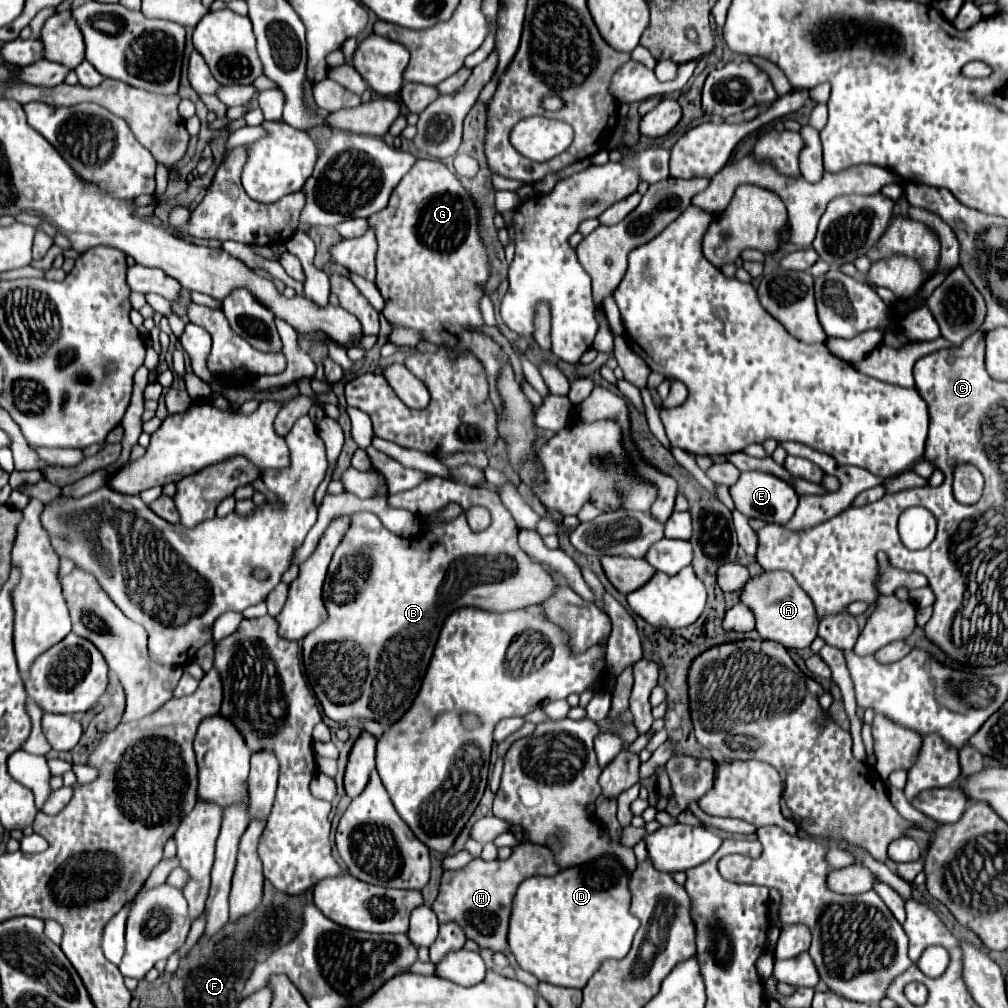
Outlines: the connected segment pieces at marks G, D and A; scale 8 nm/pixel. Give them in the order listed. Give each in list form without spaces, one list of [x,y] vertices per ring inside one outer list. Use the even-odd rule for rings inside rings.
[[[419,159],[393,191],[389,207],[369,219],[379,241],[375,283],[385,299],[383,315],[389,321],[421,331],[425,341],[447,345],[453,357],[465,349],[473,351],[489,373],[491,401],[499,407],[501,399],[495,383],[501,365],[509,363],[509,357],[491,337],[467,329],[483,325],[479,313],[483,291],[479,285],[489,279],[489,255],[479,239],[477,219],[475,203],[455,175],[441,161]]]
[[[601,857],[593,863],[569,867],[553,877],[529,877],[519,885],[509,919],[509,949],[521,969],[533,973],[539,981],[583,989],[603,959],[621,959],[629,953],[639,919],[629,913],[629,879],[621,863],[613,857]]]
[[[761,571],[759,575],[751,577],[741,589],[739,603],[747,605],[755,615],[755,631],[761,639],[777,641],[787,649],[803,649],[809,647],[817,637],[819,619],[815,615],[815,607],[809,595],[801,591],[793,575],[789,575],[787,571]]]

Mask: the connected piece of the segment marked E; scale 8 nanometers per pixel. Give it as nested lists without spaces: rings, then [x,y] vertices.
[[[761,471],[741,473],[739,483],[731,487],[731,497],[743,515],[779,525],[793,517],[799,499],[789,483]]]

